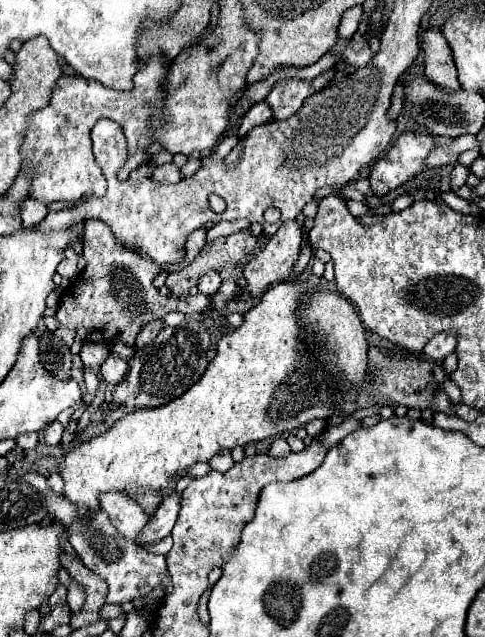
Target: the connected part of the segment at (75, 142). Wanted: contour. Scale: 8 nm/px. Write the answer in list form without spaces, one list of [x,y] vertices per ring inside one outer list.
[[[154,56],[148,62],[140,62],[140,72],[134,76],[134,88],[128,92],[118,92],[114,88],[98,86],[98,82],[86,80],[82,76],[62,76],[52,92],[50,104],[46,108],[30,114],[30,118],[28,118],[26,142],[22,146],[22,154],[24,154],[24,168],[32,172],[30,196],[38,202],[50,204],[50,202],[80,202],[86,196],[102,196],[106,192],[106,178],[92,154],[92,140],[90,140],[90,132],[92,132],[94,124],[102,118],[114,120],[128,132],[128,158],[126,158],[126,164],[118,172],[118,180],[126,180],[134,168],[148,162],[150,156],[144,152],[144,148],[148,146],[148,138],[146,138],[148,130],[146,128],[150,128],[150,112],[148,112],[146,104],[162,98],[162,84],[164,84],[166,72],[168,72],[166,62],[160,56]]]

